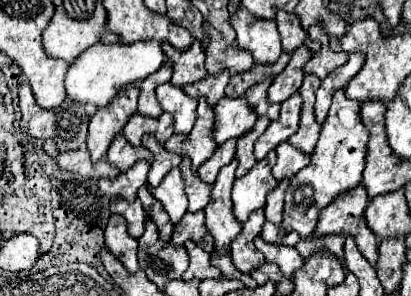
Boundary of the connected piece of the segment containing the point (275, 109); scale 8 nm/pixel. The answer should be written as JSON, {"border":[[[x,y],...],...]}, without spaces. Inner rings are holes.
{"border":[[[267,78],[267,80],[251,86],[245,94],[245,100],[257,116],[267,116],[273,122],[273,120],[279,118],[279,104],[269,104],[267,102],[267,88],[269,88],[271,80],[273,78]]]}

